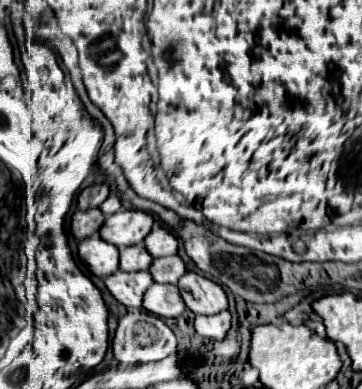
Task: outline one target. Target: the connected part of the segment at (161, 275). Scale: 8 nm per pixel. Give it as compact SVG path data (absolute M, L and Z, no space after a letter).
M172 255L172 257L162 257L162 259L154 259L150 269L152 273L152 279L154 283L170 283L174 285L184 273L186 273L186 267L182 263L182 259L178 255Z

